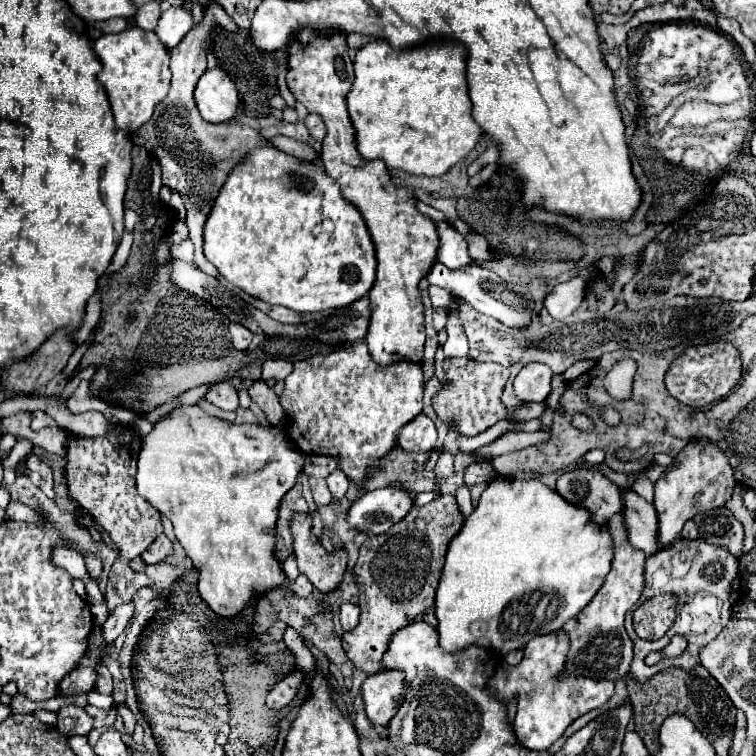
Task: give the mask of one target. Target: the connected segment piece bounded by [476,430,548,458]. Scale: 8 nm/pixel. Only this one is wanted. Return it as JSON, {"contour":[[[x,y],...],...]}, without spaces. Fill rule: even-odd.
{"contour":[[[538,430],[538,432],[508,432],[504,436],[500,436],[498,440],[490,442],[488,446],[482,446],[476,450],[478,456],[482,454],[488,454],[490,458],[494,456],[500,456],[500,454],[510,454],[510,452],[518,452],[530,444],[536,444],[536,442],[544,442],[546,432],[544,430]]]}

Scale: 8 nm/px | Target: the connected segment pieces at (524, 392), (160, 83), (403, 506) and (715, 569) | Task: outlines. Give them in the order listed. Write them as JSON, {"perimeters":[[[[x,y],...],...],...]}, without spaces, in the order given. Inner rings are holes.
{"perimeters":[[[[526,364],[514,378],[514,392],[522,402],[546,402],[550,394],[552,370],[546,364]]],[[[130,26],[120,34],[104,34],[94,42],[94,52],[102,62],[98,82],[106,88],[116,126],[126,132],[136,132],[146,124],[156,104],[166,96],[170,86],[170,56],[166,46],[154,32],[144,32],[138,26]]],[[[380,488],[364,492],[360,500],[352,502],[346,512],[346,522],[366,534],[384,534],[392,524],[408,514],[414,498],[402,488]]],[[[678,538],[676,542],[672,542],[672,546],[668,546],[668,550],[660,550],[654,556],[650,556],[646,560],[646,586],[644,592],[640,596],[640,600],[636,602],[636,606],[640,606],[644,600],[654,598],[658,594],[664,592],[674,592],[678,594],[678,608],[676,608],[676,622],[674,626],[666,632],[664,638],[656,640],[656,642],[648,642],[636,636],[634,628],[632,628],[632,610],[626,614],[626,632],[628,636],[634,640],[634,660],[632,660],[632,676],[638,682],[648,682],[654,674],[668,670],[668,668],[680,668],[680,670],[692,670],[696,666],[700,666],[700,650],[704,646],[708,646],[720,632],[722,628],[730,622],[732,618],[732,610],[734,606],[746,598],[746,590],[742,586],[742,576],[740,576],[740,564],[738,558],[734,558],[728,550],[724,550],[724,546],[710,546],[702,540],[684,540]],[[672,558],[688,558],[690,566],[686,570],[686,574],[682,578],[674,578],[672,576]],[[674,634],[682,634],[688,640],[688,648],[682,656],[678,658],[664,658],[662,662],[658,662],[656,666],[646,666],[644,658],[650,652],[658,652],[662,650]]]]}

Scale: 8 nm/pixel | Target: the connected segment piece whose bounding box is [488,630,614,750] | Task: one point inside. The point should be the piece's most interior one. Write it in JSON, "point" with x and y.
{"point":[546,707]}

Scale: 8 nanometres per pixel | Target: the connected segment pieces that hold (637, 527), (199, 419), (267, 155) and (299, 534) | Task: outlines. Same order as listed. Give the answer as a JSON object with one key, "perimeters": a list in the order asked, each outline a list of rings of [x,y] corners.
{"perimeters":[[[[624,490],[622,500],[624,500],[622,518],[624,518],[628,542],[646,554],[654,554],[656,526],[658,526],[656,508],[644,498],[640,498],[634,490]]],[[[198,404],[186,406],[186,410],[182,410],[176,414],[170,414],[166,418],[160,418],[152,432],[148,432],[146,436],[142,436],[142,450],[138,456],[138,476],[136,476],[136,486],[138,492],[164,516],[168,516],[174,522],[174,534],[176,540],[182,544],[182,548],[186,550],[186,554],[192,558],[194,566],[200,572],[198,578],[198,592],[204,598],[204,602],[220,616],[224,618],[232,618],[236,616],[244,604],[252,598],[252,594],[264,594],[270,588],[276,588],[280,584],[284,584],[284,572],[280,570],[280,562],[274,556],[274,542],[276,542],[276,518],[278,518],[278,506],[282,496],[296,484],[298,474],[302,472],[306,454],[298,450],[298,446],[290,440],[290,436],[286,434],[284,426],[260,426],[260,424],[236,424],[236,422],[226,422],[222,418],[214,418],[210,414],[206,414]]],[[[274,146],[254,148],[228,174],[226,182],[222,184],[222,188],[218,192],[216,202],[212,204],[212,212],[208,214],[206,224],[204,224],[204,256],[216,266],[216,270],[228,282],[242,288],[246,294],[250,294],[254,298],[260,298],[260,300],[264,300],[264,302],[268,302],[272,306],[284,306],[284,308],[292,308],[296,312],[320,312],[320,310],[328,310],[328,308],[344,308],[344,306],[352,304],[354,300],[360,300],[360,298],[364,298],[368,294],[368,290],[374,284],[374,274],[376,274],[374,244],[370,240],[366,224],[364,224],[360,212],[340,196],[340,188],[338,188],[336,181],[330,180],[316,164],[312,164],[308,160],[300,160],[300,158],[290,156],[286,152],[280,152]]],[[[294,512],[292,514],[292,536],[294,536],[294,556],[298,562],[298,570],[318,588],[320,592],[332,592],[338,588],[346,568],[348,568],[348,552],[328,554],[318,536],[312,532],[312,516],[310,512]]]]}

